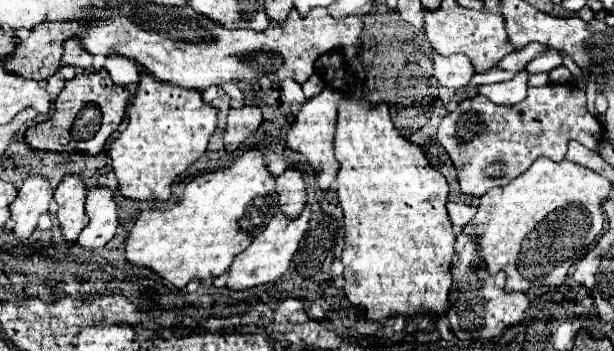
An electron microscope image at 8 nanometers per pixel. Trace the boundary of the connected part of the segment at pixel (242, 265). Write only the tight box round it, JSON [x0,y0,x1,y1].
[226,207,310,291]

